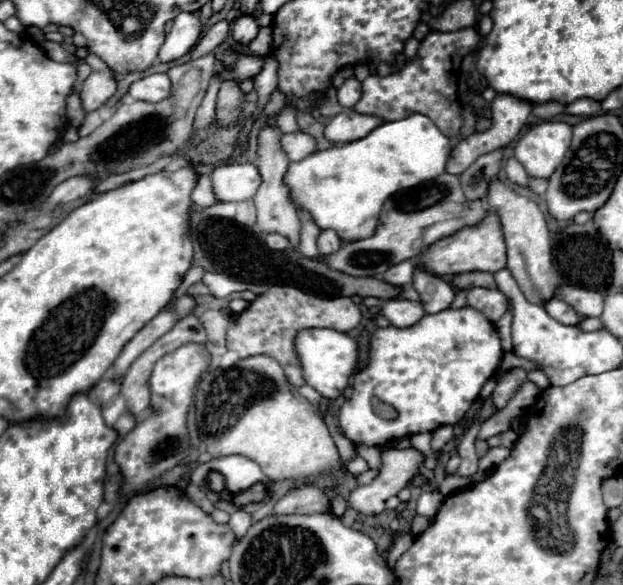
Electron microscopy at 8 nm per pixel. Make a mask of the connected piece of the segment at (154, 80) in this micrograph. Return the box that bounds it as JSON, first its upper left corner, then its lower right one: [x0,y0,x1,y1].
[128,73,170,101]

